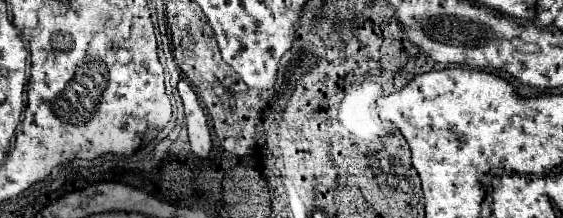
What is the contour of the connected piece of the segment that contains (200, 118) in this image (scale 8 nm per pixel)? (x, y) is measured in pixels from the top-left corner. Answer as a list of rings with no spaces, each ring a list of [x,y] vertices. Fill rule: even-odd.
[[[182,78],[178,82],[178,92],[184,104],[184,114],[186,114],[186,124],[188,124],[188,138],[190,138],[190,146],[192,152],[200,158],[206,158],[212,146],[210,140],[210,128],[208,128],[208,120],[206,114],[198,102],[196,92],[192,90],[192,86],[188,84],[186,78]]]

